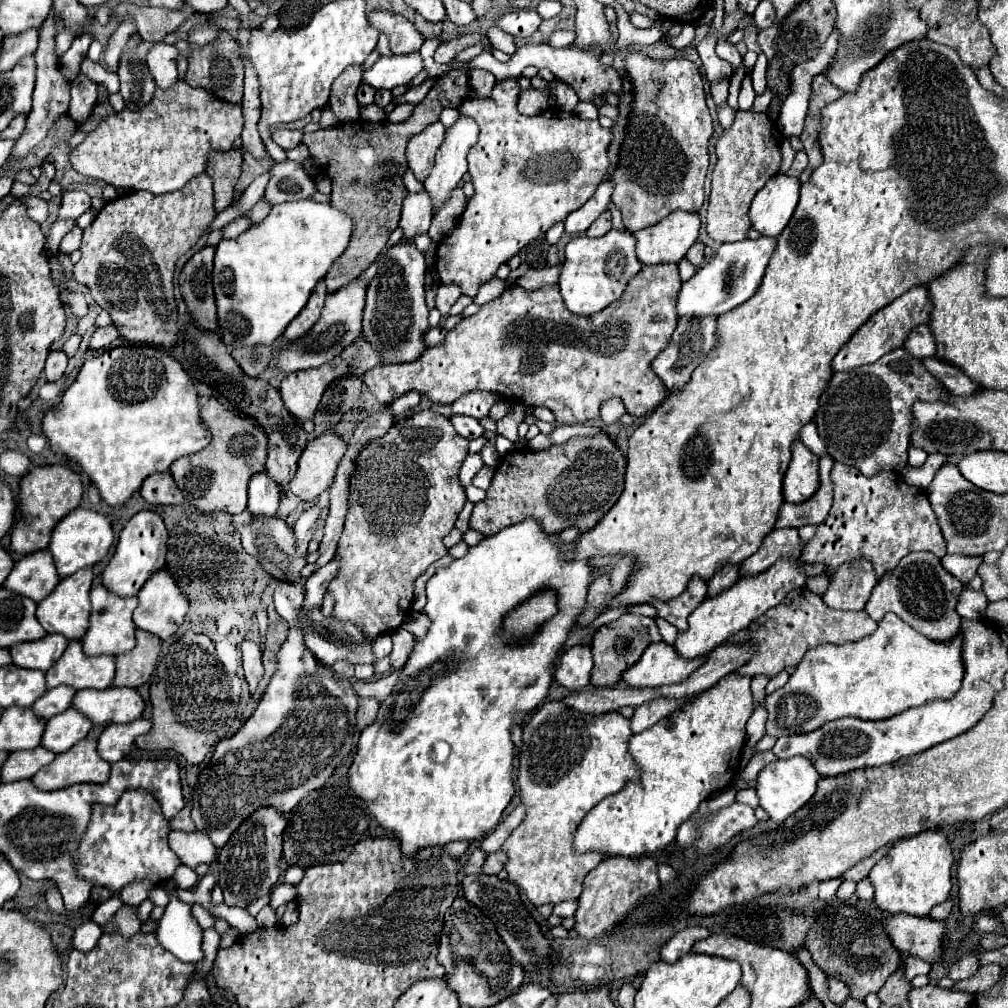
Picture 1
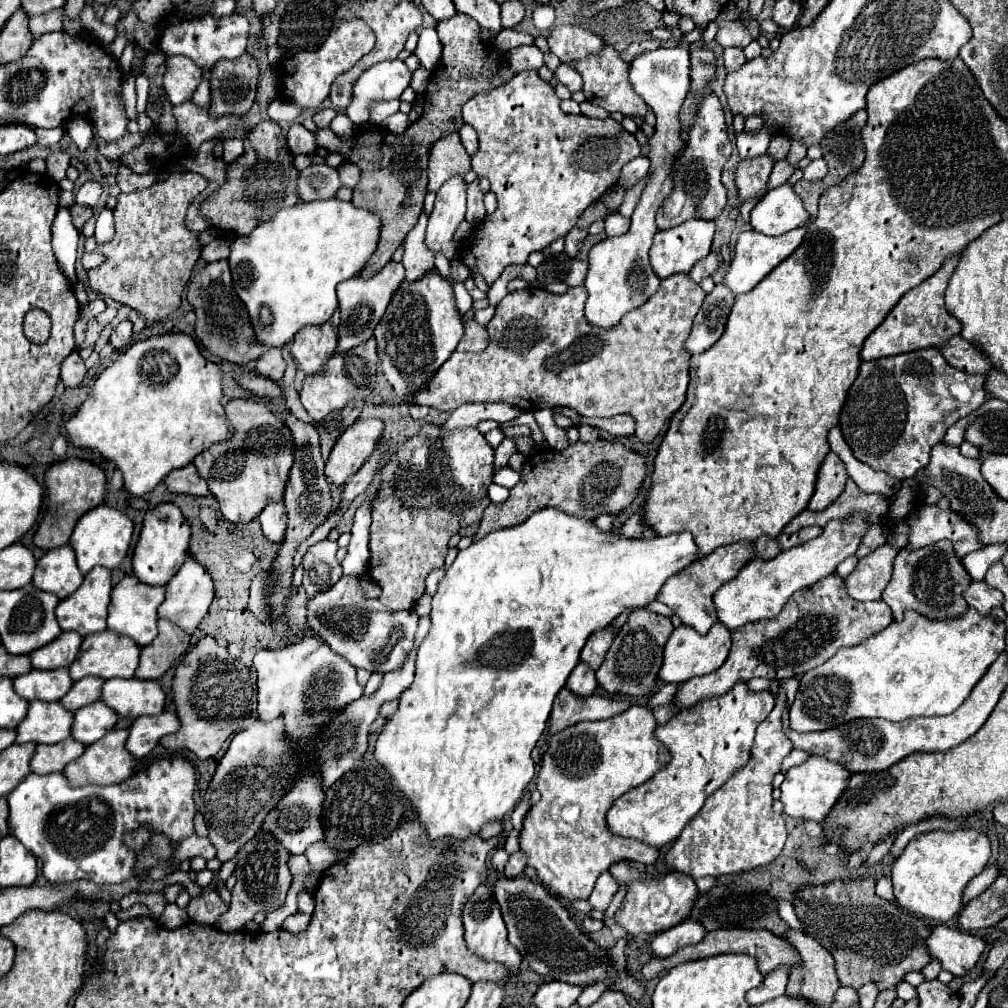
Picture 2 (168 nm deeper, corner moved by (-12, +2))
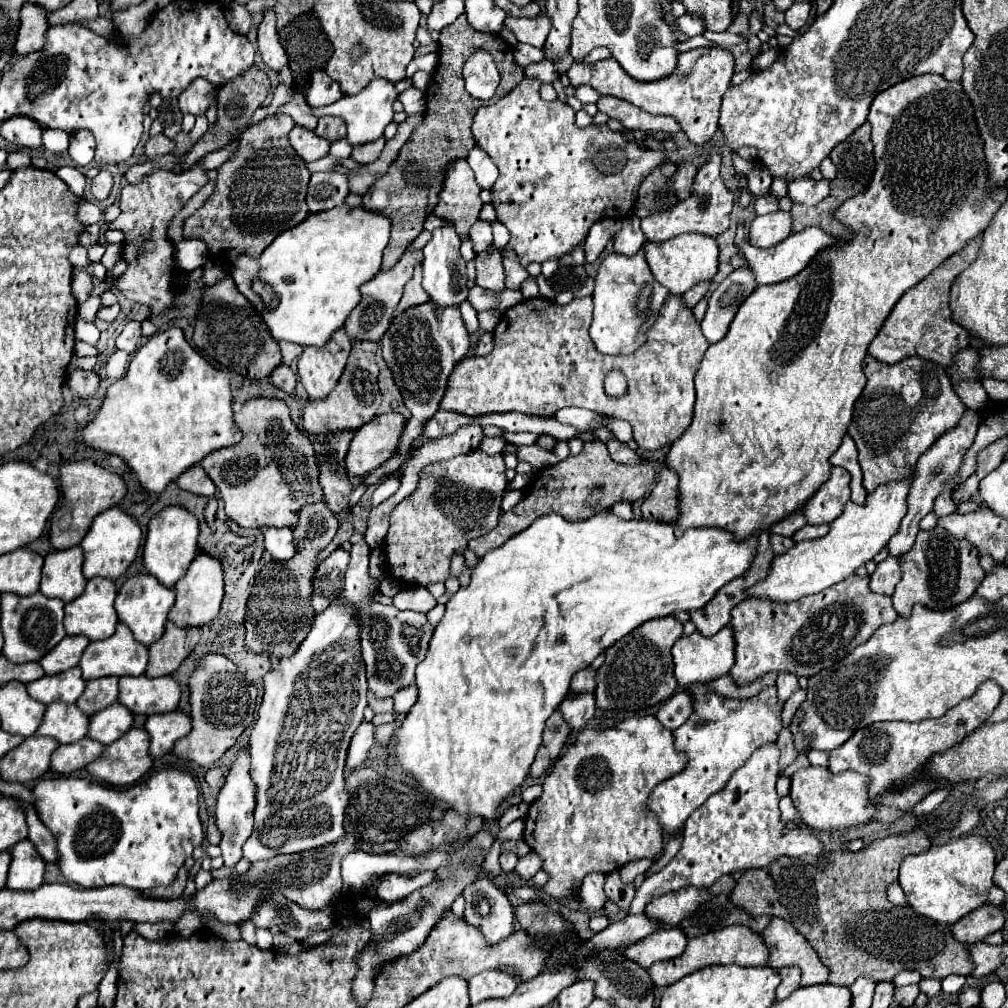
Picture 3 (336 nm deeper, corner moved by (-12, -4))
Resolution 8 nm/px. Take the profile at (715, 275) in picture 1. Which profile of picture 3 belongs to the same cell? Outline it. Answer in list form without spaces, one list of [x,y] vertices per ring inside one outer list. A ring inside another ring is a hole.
[[[806,228],[802,232],[796,232],[796,234],[790,234],[784,242],[776,244],[776,246],[770,246],[770,248],[758,248],[758,246],[752,246],[748,242],[738,242],[738,246],[742,248],[744,256],[746,256],[746,262],[748,262],[748,270],[752,272],[754,280],[756,280],[756,286],[762,286],[762,284],[776,284],[776,282],[782,282],[786,278],[792,278],[794,274],[798,274],[812,258],[818,250],[830,246],[830,244],[836,244],[836,238],[832,238],[830,234],[822,232],[820,228]]]

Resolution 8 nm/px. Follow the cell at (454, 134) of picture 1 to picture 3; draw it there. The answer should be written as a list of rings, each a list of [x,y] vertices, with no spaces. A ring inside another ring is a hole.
[[[444,220],[444,226],[432,230],[432,238],[430,242],[424,246],[424,260],[422,260],[422,272],[424,272],[424,282],[422,286],[426,288],[426,292],[430,294],[430,300],[444,308],[444,306],[458,306],[462,304],[462,300],[466,300],[468,296],[468,278],[466,278],[466,262],[460,256],[460,236],[456,234],[456,226],[450,220]]]

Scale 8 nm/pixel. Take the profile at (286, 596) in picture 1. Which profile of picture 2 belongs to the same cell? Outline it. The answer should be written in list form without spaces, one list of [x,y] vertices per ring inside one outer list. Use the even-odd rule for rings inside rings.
[[[344,576],[328,592],[316,594],[308,602],[308,626],[314,634],[326,640],[326,644],[342,654],[356,668],[366,668],[368,672],[388,674],[402,668],[408,652],[414,648],[414,638],[418,630],[416,610],[392,612],[382,606],[382,602],[366,598],[360,576]],[[336,610],[336,616],[328,616]]]

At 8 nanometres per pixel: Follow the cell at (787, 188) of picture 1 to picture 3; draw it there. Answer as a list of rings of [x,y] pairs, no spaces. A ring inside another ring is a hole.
[[[776,210],[764,216],[756,216],[750,222],[750,244],[770,248],[786,240],[792,232],[792,214],[786,210]]]

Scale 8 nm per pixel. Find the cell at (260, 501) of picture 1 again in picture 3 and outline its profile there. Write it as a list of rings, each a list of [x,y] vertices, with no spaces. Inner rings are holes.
[[[270,526],[264,530],[264,546],[276,560],[288,560],[294,556],[294,536],[292,528]]]

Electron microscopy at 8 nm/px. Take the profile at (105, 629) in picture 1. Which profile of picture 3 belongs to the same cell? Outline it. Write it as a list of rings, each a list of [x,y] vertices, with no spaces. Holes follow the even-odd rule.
[[[138,574],[138,576],[128,578],[124,582],[124,586],[120,588],[120,592],[116,596],[116,614],[118,614],[118,620],[124,622],[132,630],[134,638],[140,644],[150,646],[162,636],[164,624],[166,624],[166,614],[172,604],[174,604],[174,590],[172,588],[162,586],[150,574]]]

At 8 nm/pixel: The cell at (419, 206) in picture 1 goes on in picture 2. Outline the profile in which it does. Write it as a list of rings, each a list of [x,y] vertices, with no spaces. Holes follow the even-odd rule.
[[[422,214],[418,224],[414,226],[414,230],[410,230],[404,240],[406,252],[404,252],[402,264],[406,268],[406,282],[416,282],[426,272],[434,270],[434,254],[424,244],[426,222],[428,222],[428,216]]]

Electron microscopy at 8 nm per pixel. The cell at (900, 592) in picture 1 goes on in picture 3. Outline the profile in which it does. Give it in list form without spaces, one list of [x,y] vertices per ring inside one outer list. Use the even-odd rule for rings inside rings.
[[[942,528],[918,532],[914,546],[900,556],[900,568],[902,568],[902,580],[896,586],[892,602],[894,602],[894,610],[902,618],[908,618],[912,606],[916,604],[922,604],[930,610],[954,608],[964,600],[968,600],[986,576],[984,570],[980,568],[978,554],[970,552],[970,544],[962,544],[962,540],[954,540],[954,536],[942,532]]]

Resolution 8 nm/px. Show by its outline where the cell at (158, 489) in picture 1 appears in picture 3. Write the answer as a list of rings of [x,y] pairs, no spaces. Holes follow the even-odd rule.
[[[200,464],[188,468],[178,480],[176,480],[178,488],[192,492],[192,494],[200,494],[200,496],[212,496],[216,492],[214,482],[206,476],[206,472],[202,470]]]

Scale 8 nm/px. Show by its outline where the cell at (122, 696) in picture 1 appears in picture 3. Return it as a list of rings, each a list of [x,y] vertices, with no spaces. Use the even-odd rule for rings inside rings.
[[[126,676],[120,678],[118,702],[124,704],[132,714],[164,714],[176,710],[180,700],[180,686],[170,676],[146,678]]]

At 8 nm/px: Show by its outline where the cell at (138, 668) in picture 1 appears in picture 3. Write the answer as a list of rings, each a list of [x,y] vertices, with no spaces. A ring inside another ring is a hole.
[[[168,622],[164,636],[148,648],[150,660],[144,676],[160,678],[172,674],[188,658],[198,638],[200,638],[200,628],[180,628]]]

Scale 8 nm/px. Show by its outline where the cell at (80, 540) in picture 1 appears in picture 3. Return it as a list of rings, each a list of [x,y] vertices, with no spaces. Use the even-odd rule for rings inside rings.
[[[112,506],[108,510],[104,510],[102,514],[98,514],[94,518],[88,534],[80,542],[80,548],[84,550],[84,578],[102,576],[102,578],[116,580],[118,576],[122,576],[128,570],[128,566],[132,564],[132,560],[136,558],[140,540],[142,540],[140,526],[120,508]]]

